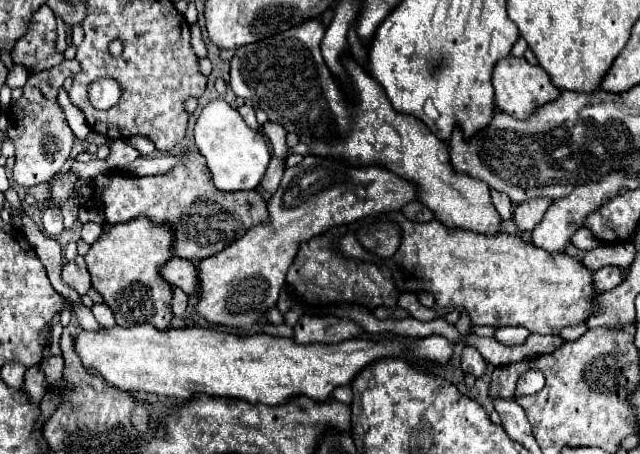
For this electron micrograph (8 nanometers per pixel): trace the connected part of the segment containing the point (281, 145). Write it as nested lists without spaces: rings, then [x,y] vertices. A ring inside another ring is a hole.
[[[267,121],[263,125],[263,133],[265,137],[271,141],[271,147],[273,147],[273,155],[279,157],[279,159],[285,159],[287,157],[287,145],[285,145],[285,129],[279,127],[277,123],[271,123]]]

